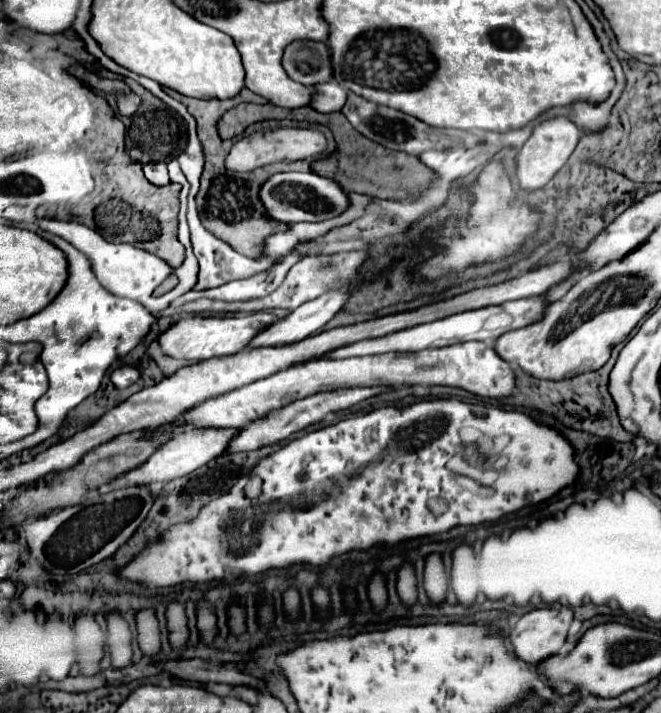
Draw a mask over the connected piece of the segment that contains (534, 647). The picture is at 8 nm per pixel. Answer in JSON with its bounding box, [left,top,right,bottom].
[508,607,572,667]

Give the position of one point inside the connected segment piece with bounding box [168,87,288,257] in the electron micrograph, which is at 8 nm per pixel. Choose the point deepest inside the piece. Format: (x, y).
(230, 208)

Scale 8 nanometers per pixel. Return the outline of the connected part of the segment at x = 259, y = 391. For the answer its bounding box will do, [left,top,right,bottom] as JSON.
[150,343,516,445]

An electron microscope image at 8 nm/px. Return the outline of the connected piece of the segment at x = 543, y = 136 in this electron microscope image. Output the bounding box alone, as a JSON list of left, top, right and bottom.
[518,115,580,191]

